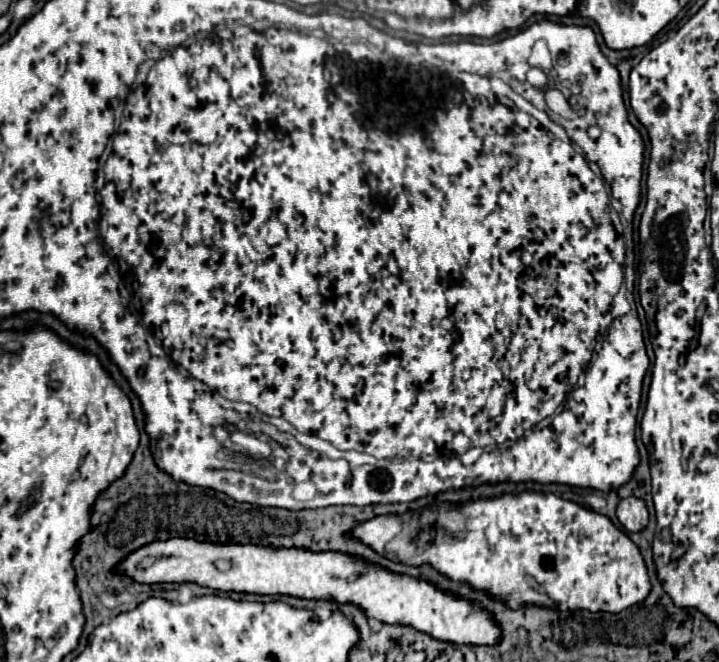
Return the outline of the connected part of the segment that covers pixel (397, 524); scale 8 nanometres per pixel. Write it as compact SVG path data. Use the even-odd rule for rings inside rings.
M381 514L365 522L359 522L351 530L351 536L361 544L367 544L369 548L373 548L377 554L381 554L385 550L385 544L401 532L401 524L403 524L403 518L399 514Z

